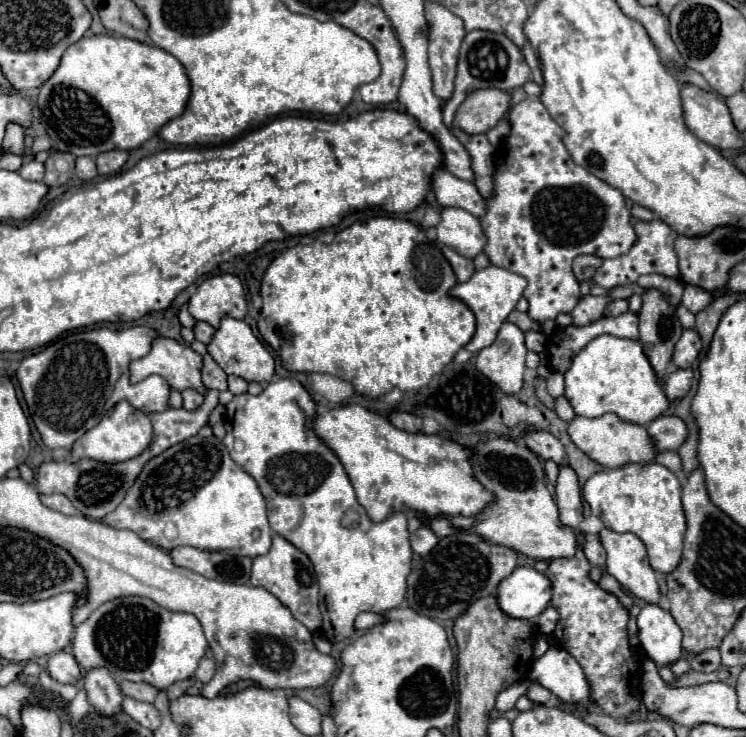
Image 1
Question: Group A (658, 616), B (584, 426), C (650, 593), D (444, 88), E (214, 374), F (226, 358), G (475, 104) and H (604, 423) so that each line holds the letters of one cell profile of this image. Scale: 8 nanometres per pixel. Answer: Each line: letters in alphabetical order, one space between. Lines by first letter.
A
B H
C
D
E
F
G

